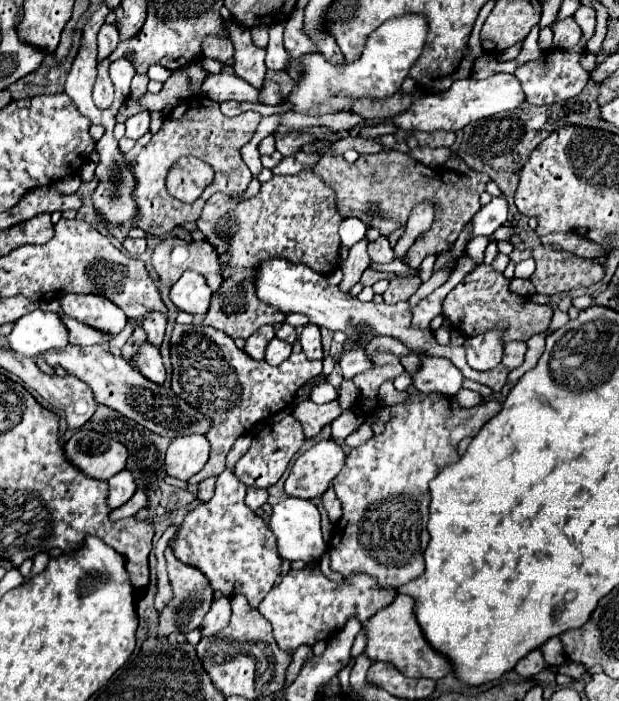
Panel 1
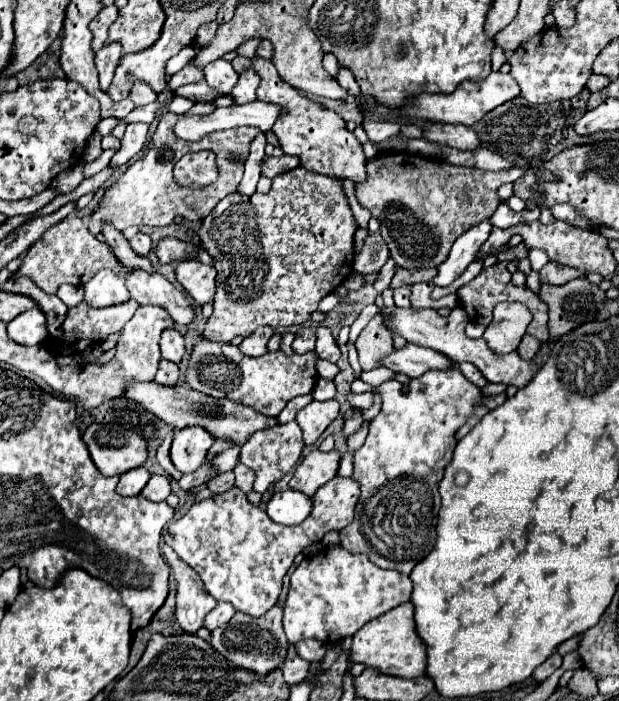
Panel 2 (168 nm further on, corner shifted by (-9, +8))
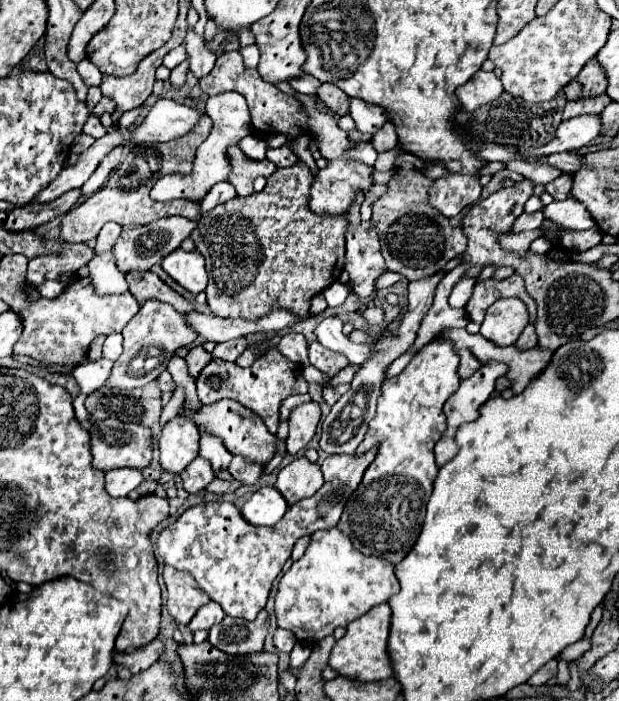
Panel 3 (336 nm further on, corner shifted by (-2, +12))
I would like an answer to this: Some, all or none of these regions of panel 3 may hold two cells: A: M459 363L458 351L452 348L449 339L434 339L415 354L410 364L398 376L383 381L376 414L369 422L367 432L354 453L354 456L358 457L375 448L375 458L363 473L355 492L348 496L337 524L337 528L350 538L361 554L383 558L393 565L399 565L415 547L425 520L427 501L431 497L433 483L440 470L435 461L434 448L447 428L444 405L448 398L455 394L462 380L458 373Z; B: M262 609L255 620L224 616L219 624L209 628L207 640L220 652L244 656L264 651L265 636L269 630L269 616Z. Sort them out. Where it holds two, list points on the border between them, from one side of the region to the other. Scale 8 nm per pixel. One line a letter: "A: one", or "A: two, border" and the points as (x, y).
A: one
B: one

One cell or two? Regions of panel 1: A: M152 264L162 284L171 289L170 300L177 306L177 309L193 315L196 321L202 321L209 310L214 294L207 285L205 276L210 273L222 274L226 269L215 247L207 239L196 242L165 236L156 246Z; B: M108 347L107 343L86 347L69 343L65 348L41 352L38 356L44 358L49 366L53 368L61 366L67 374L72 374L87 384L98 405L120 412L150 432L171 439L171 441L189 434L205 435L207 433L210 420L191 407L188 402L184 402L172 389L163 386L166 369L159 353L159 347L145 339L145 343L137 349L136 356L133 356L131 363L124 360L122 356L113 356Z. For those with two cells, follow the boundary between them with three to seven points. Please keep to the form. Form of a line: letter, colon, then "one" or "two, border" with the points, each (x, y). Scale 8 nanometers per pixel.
A: two, border (204, 276), (197, 271), (186, 270), (169, 288)
B: two, border (129, 363), (146, 378), (162, 385)

